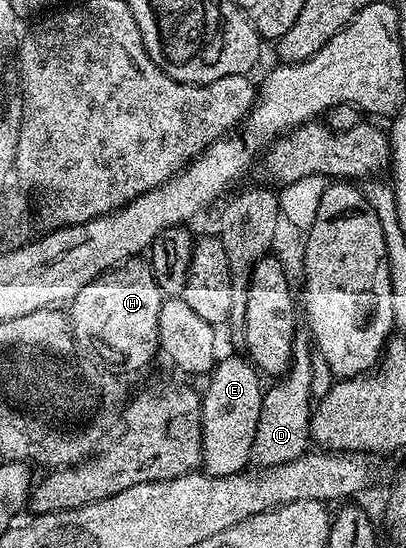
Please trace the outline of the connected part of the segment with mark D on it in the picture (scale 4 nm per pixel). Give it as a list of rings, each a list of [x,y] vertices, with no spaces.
[[[298,333],[292,342],[292,364],[276,382],[273,382],[276,384],[272,388],[269,386],[265,390],[256,440],[252,446],[252,459],[260,462],[261,468],[271,469],[289,463],[309,450],[314,410],[314,398],[310,389],[313,350],[313,340],[307,334]]]

